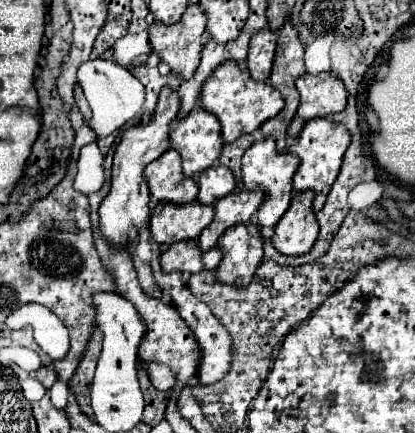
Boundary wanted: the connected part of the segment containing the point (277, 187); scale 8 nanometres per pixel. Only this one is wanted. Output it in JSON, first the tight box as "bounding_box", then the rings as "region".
{"bounding_box":[243,138,299,228],"region":[[[261,138],[257,140],[243,156],[243,186],[247,190],[263,190],[265,200],[259,206],[259,210],[255,212],[255,220],[259,228],[275,228],[275,224],[279,222],[279,218],[285,214],[285,210],[289,208],[289,200],[291,200],[291,190],[293,190],[293,174],[299,166],[297,156],[289,154],[289,152],[277,152],[275,148],[275,140],[271,138]]]}

